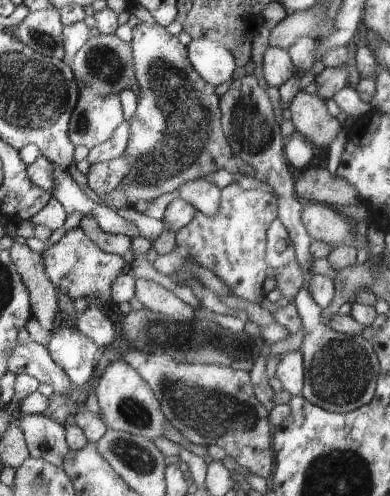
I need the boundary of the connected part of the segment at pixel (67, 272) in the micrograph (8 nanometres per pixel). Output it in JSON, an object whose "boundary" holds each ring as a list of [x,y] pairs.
{"boundary":[[[75,227],[53,246],[48,246],[42,252],[43,264],[48,279],[55,290],[67,292],[67,296],[74,302],[77,298],[95,294],[109,310],[112,306],[112,284],[124,273],[129,271],[129,264],[121,255],[106,253],[80,227]]]}

